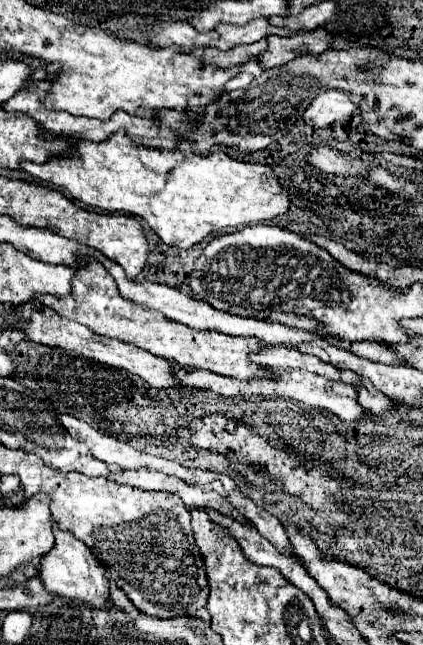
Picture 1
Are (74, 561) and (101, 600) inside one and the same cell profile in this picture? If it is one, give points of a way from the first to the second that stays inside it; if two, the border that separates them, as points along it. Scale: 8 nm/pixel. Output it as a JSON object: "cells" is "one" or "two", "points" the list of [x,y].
{"cells":"one","points":[[82,582],[92,591],[96,598]]}

